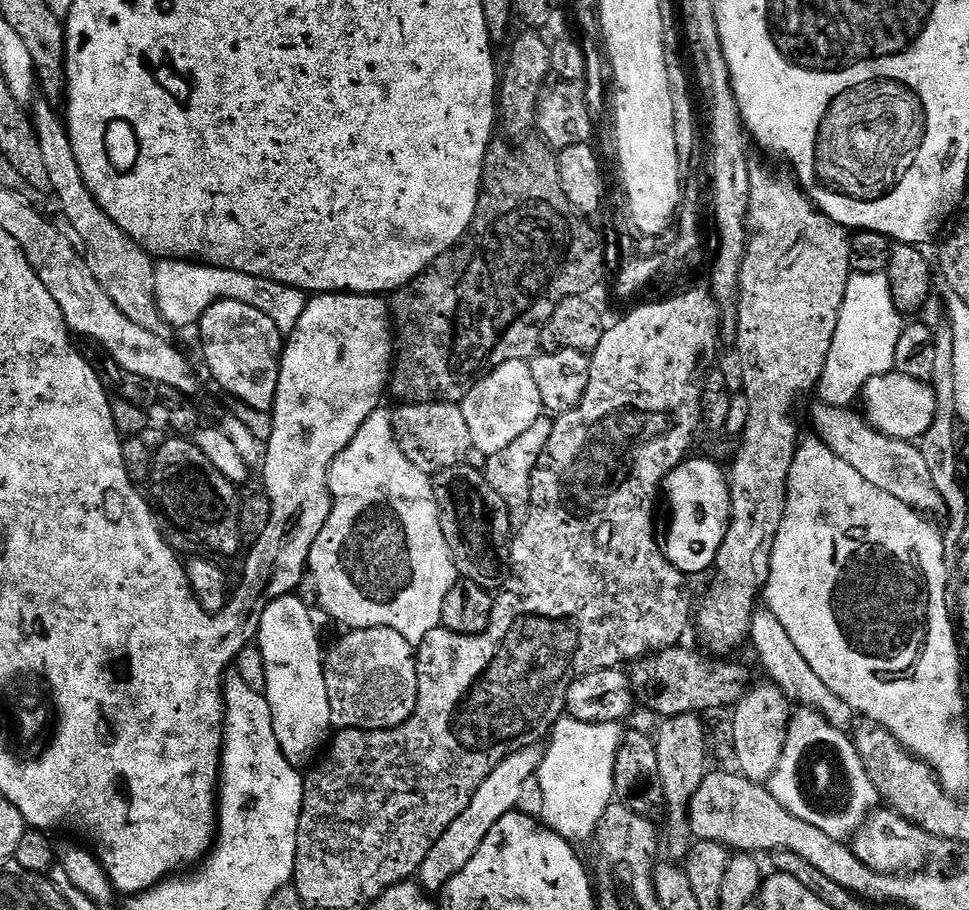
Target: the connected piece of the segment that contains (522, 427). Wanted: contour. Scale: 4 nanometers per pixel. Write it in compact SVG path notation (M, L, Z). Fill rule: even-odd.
M520 359L503 363L496 368L474 386L460 405L466 426L470 427L472 447L485 457L493 456L510 446L544 412L531 363Z

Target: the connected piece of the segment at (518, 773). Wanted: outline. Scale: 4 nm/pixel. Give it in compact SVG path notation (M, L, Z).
M540 746L518 750L500 763L494 774L490 774L490 778L482 782L482 786L478 786L478 794L470 798L470 806L466 806L466 810L462 810L462 814L458 814L458 818L454 818L454 822L446 826L446 834L442 834L442 838L434 842L434 850L426 854L418 873L421 888L432 894L439 893L446 886L446 882L450 882L450 878L454 878L454 874L458 874L458 870L462 870L462 866L466 866L466 862L470 862L474 854L478 854L478 846L486 842L486 834L494 830L494 826L503 816L516 811L518 790L522 790L522 782L526 782L526 778L539 773L543 757L544 748Z

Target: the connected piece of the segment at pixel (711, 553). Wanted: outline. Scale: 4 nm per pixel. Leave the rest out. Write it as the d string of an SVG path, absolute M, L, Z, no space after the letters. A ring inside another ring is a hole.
M685 458L670 475L664 479L662 492L668 495L668 508L672 511L672 521L668 524L668 537L663 537L662 547L664 554L685 577L693 578L699 572L707 573L715 565L716 555L724 541L728 529L728 522L732 518L730 510L730 490L728 476L712 460L692 460Z

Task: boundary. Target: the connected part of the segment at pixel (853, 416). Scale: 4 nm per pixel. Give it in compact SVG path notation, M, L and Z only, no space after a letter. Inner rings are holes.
M816 402L812 408L812 424L816 427L815 435L842 462L854 466L870 486L898 498L898 502L906 502L906 506L915 512L928 516L942 514L944 502L938 493L931 477L926 461L922 459L919 447L913 441L890 438L872 427L859 411L851 407L839 408L823 402Z

